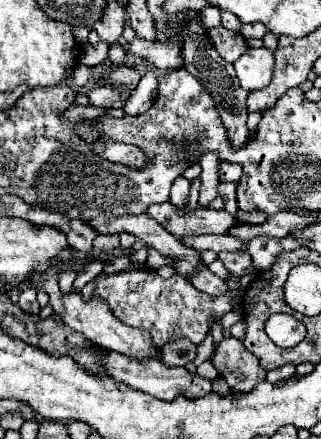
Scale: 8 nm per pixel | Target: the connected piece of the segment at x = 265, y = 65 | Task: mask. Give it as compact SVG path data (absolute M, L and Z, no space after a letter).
M259 47L259 49L247 49L235 63L237 79L243 89L255 91L261 87L267 87L273 75L273 65L275 57L269 49Z

